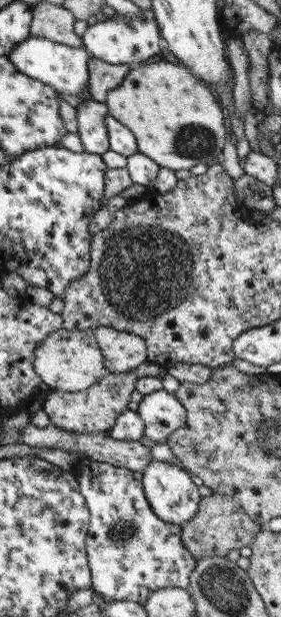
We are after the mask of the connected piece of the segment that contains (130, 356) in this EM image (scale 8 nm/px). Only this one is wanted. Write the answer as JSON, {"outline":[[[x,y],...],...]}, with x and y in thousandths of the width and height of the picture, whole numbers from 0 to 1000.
{"outline":[[[345,528],[320,540],[388,605],[456,601],[523,587],[520,558],[502,546],[370,528]]]}

